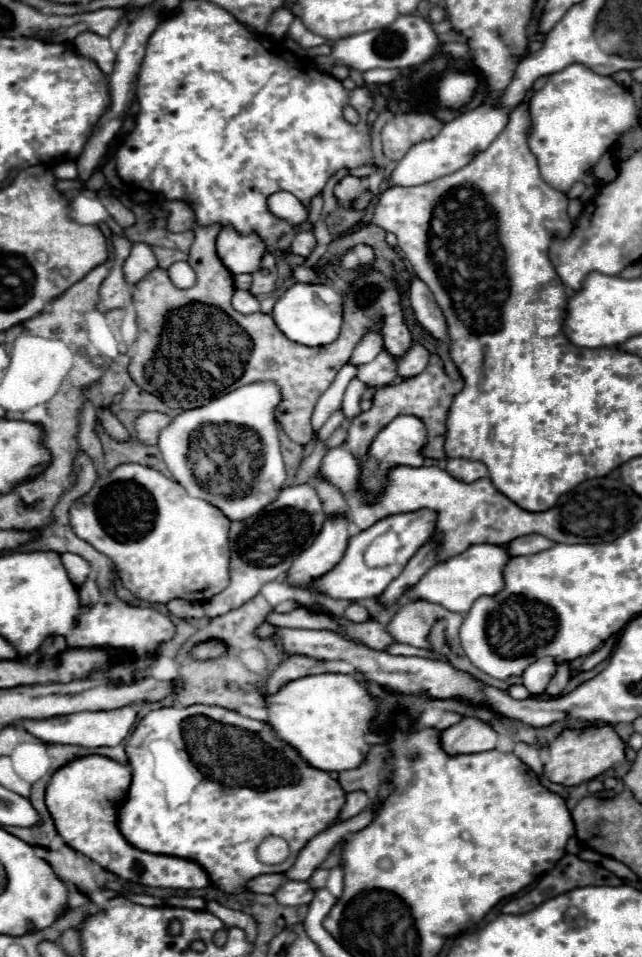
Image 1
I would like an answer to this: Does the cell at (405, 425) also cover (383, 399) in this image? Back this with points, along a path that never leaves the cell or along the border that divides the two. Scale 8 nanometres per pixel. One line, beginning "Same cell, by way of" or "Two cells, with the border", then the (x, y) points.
Two cells, with the border (377, 434), (399, 415), (416, 415), (416, 418), (422, 420), (426, 425), (428, 431), (427, 443)

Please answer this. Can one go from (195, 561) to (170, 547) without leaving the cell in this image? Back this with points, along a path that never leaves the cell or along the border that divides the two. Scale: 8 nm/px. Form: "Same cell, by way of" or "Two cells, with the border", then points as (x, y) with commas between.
Same cell, by way of (191, 566)

